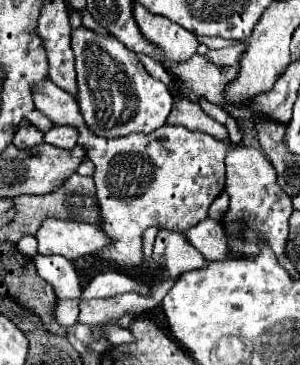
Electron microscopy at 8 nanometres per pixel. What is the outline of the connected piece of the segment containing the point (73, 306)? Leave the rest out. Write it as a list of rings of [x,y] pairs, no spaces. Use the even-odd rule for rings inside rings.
[[[59,301],[57,311],[55,311],[55,320],[60,325],[69,327],[77,321],[79,315],[79,301]]]

